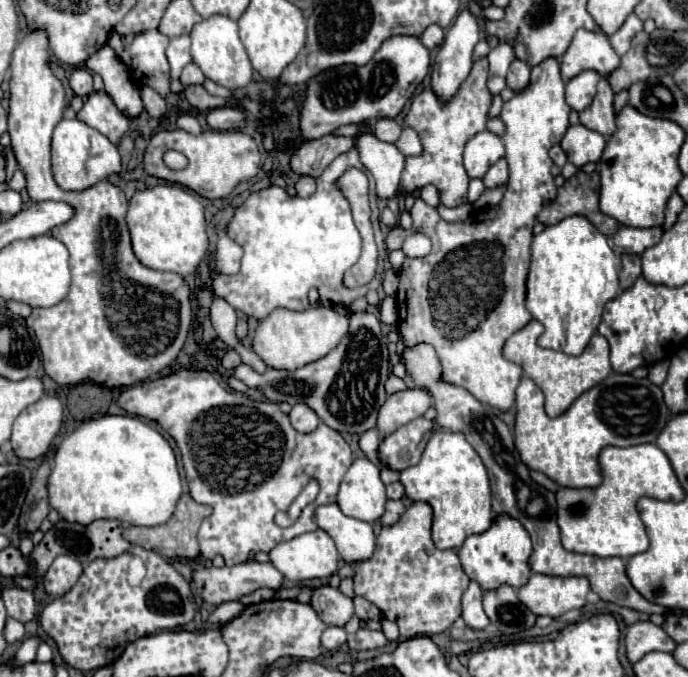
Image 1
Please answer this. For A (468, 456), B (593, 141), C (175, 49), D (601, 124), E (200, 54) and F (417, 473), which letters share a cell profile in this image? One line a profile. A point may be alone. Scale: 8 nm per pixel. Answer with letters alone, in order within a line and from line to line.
A F
B
C
D
E

